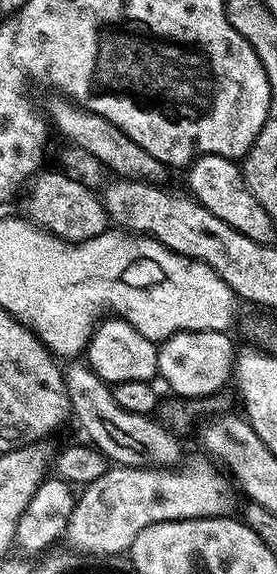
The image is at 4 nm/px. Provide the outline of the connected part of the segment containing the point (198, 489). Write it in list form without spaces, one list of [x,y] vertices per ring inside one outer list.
[[[111,466],[104,473],[104,477],[87,483],[81,488],[82,495],[80,491],[74,511],[70,514],[68,539],[71,539],[79,547],[77,550],[82,553],[91,551],[94,555],[118,555],[121,551],[129,552],[140,529],[153,523],[177,519],[209,519],[227,514],[226,494],[229,493],[231,484],[225,474],[217,475],[214,471],[186,471],[183,475],[176,475],[176,473],[170,469]]]

